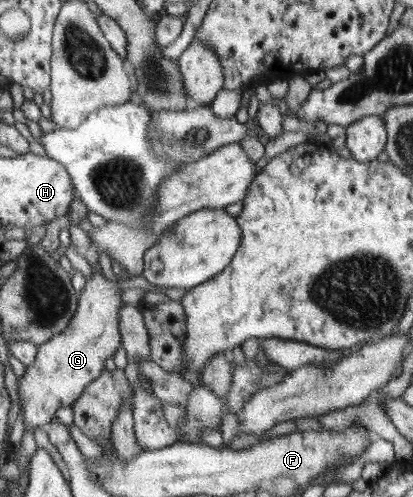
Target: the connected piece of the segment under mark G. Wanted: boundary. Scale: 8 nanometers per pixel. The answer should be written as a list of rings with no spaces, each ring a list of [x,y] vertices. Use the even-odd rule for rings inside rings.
[[[100,262],[98,264],[98,270],[92,268],[92,279],[86,280],[77,311],[68,328],[38,347],[36,360],[26,367],[24,375],[18,380],[19,409],[24,414],[25,429],[34,431],[38,426],[50,423],[58,408],[78,400],[86,387],[100,376],[106,359],[113,358],[123,344],[120,311],[126,303],[122,301],[122,289],[117,287],[119,279],[108,280],[100,268]]]

